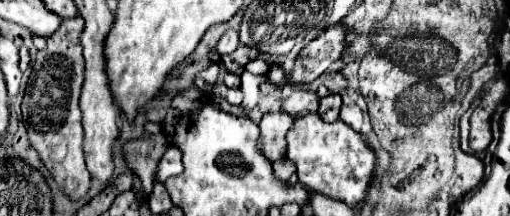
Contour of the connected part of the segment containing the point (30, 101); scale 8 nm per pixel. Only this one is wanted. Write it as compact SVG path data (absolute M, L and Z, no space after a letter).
M82 17L64 19L58 31L46 37L46 49L50 55L42 55L42 51L36 55L22 99L22 117L30 143L40 153L58 187L64 189L70 199L82 199L90 189L90 173L86 169L82 151L82 125L78 107L80 89L84 83L84 57L80 45L82 27Z

